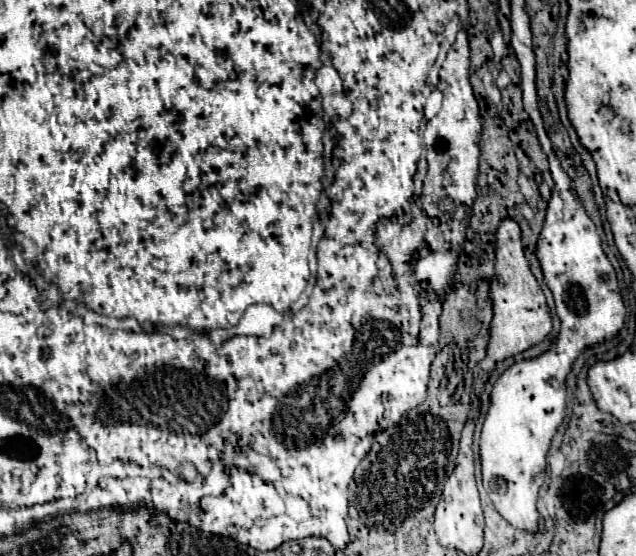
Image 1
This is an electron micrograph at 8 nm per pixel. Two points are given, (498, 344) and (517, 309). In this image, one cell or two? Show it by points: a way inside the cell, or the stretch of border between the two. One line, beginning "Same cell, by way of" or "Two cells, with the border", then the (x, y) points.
Same cell, by way of (511, 327)

